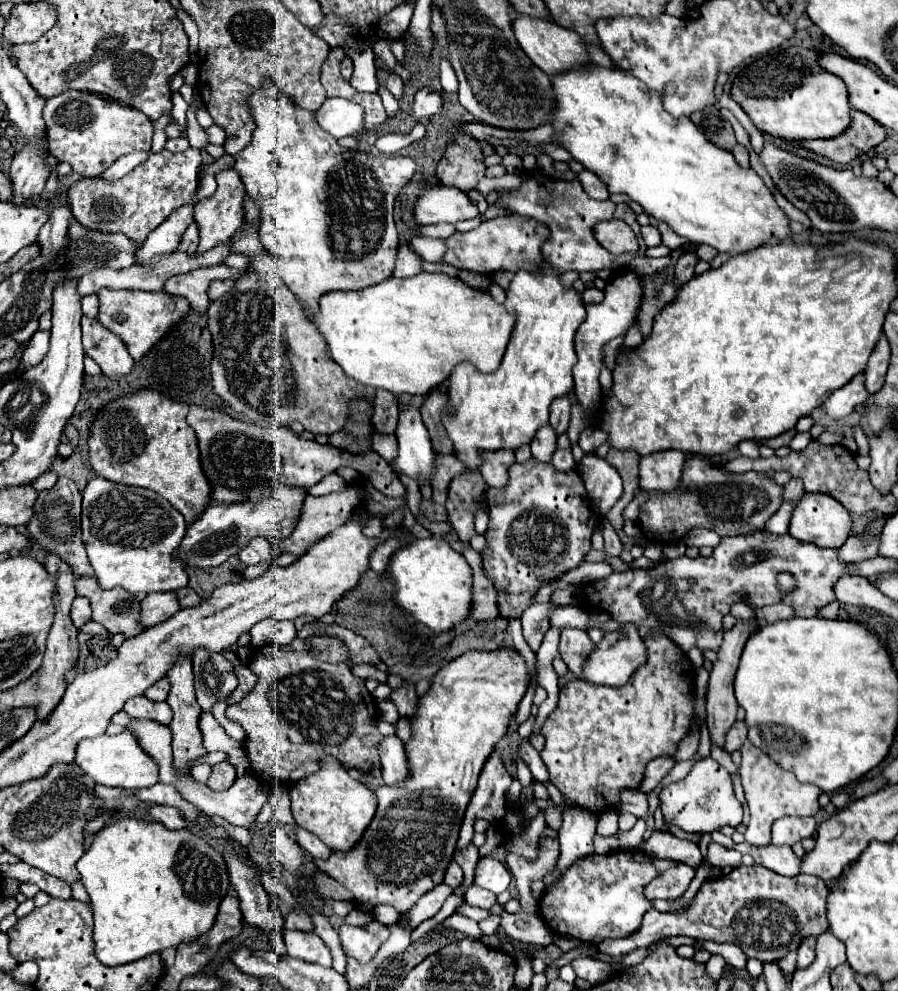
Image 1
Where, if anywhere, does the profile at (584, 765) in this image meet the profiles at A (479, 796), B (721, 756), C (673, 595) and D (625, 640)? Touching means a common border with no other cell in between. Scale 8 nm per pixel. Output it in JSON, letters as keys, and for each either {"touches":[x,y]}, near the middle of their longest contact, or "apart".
{"A":"apart","B":"apart","C":{"touches":[667,636]},"D":{"touches":[630,674]}}

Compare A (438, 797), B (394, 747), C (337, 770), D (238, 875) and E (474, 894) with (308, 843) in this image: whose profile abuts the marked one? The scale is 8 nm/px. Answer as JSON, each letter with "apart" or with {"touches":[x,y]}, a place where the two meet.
{"A":{"touches":[324,858]},"B":"apart","C":{"touches":[315,836]},"D":"apart","E":"apart"}

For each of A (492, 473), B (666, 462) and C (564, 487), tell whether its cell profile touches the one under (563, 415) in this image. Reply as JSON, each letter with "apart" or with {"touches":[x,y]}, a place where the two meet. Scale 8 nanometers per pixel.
{"A":"apart","B":"apart","C":"apart"}

